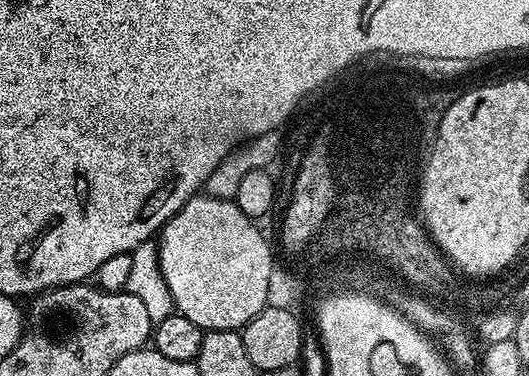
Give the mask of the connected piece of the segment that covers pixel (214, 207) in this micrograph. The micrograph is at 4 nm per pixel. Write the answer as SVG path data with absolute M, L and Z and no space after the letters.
M196 195L188 199L183 210L173 214L157 237L159 266L169 287L175 308L185 319L197 323L205 331L212 329L242 330L263 309L268 308L269 275L273 268L271 249L256 222L243 214L234 200L210 195Z

